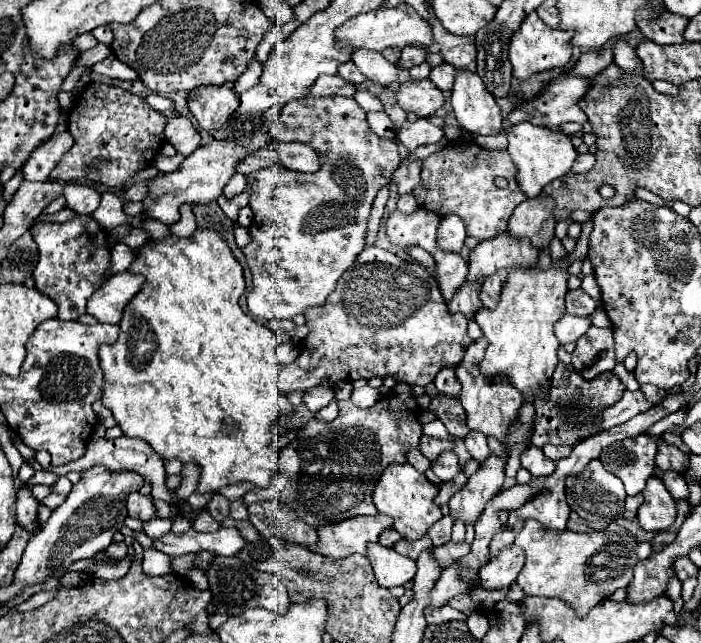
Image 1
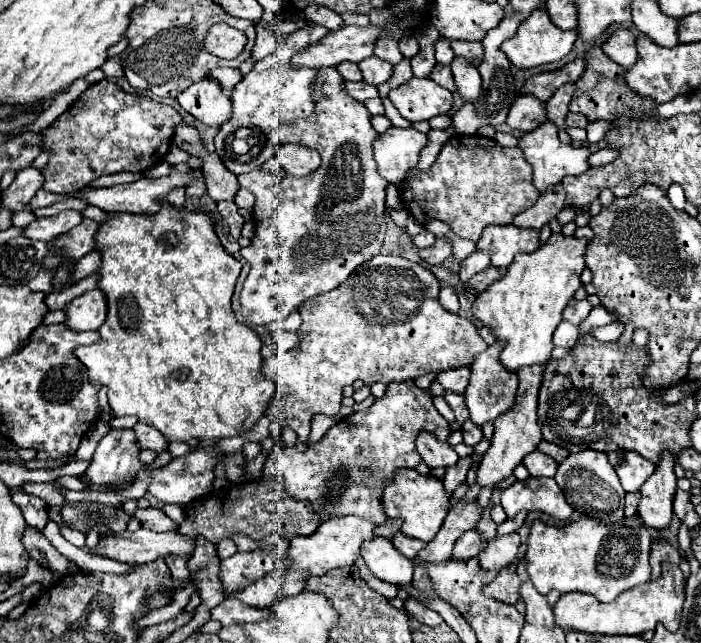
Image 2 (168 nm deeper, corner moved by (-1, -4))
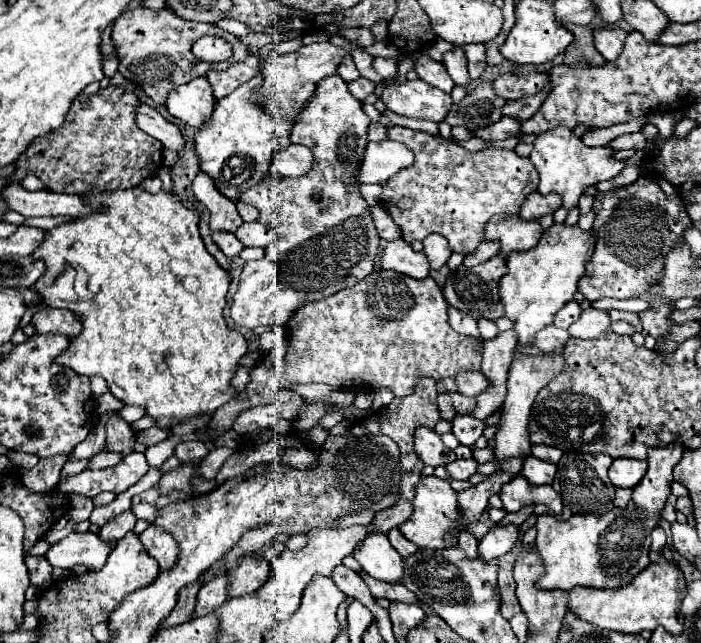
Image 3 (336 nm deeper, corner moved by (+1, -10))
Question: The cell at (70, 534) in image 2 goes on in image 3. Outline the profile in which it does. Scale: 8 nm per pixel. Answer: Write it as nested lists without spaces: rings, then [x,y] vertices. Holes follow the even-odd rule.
[[[86,459],[86,461],[68,461],[68,463],[64,465],[62,473],[60,473],[60,483],[66,481],[68,477],[72,477],[72,475],[78,475],[80,471],[84,471],[86,465],[88,465],[88,459]]]

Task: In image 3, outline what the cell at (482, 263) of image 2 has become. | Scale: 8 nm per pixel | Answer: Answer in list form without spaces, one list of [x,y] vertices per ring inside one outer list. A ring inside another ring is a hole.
[[[482,241],[480,243],[480,247],[474,251],[474,253],[470,253],[470,255],[466,255],[464,257],[464,267],[474,267],[474,265],[480,265],[480,263],[484,263],[484,261],[488,261],[490,257],[494,257],[498,253],[498,243],[486,243],[486,241]]]

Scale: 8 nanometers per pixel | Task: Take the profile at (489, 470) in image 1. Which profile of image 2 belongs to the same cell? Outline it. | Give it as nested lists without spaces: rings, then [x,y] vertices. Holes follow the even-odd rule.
[[[530,365],[528,369],[520,369],[518,375],[518,391],[516,391],[516,401],[508,413],[502,413],[494,421],[494,437],[490,441],[490,449],[484,453],[478,469],[478,485],[496,485],[500,479],[512,475],[512,469],[522,463],[522,459],[536,451],[538,443],[542,441],[540,427],[536,423],[536,405],[538,405],[538,389],[542,383],[542,373],[544,365]]]

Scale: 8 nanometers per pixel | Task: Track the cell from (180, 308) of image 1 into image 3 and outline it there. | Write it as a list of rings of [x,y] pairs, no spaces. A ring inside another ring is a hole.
[[[118,189],[118,191],[110,191],[110,193],[92,191],[86,195],[86,199],[90,199],[90,203],[94,203],[94,205],[104,205],[106,211],[50,229],[46,233],[46,239],[42,241],[42,245],[32,253],[32,259],[42,259],[46,263],[46,271],[44,271],[42,279],[38,279],[34,285],[36,291],[42,295],[42,299],[48,305],[66,307],[66,309],[74,311],[76,315],[80,315],[82,325],[84,325],[82,335],[76,335],[74,339],[70,339],[70,347],[56,359],[56,363],[62,363],[64,367],[74,369],[78,375],[86,375],[86,377],[98,375],[98,377],[106,379],[110,393],[118,401],[122,401],[124,405],[144,407],[146,415],[152,417],[156,421],[156,427],[160,427],[160,429],[170,429],[182,421],[188,421],[190,417],[214,415],[214,411],[220,405],[226,405],[228,401],[238,399],[240,393],[232,387],[230,381],[236,375],[236,371],[240,369],[240,359],[248,353],[248,343],[238,331],[230,329],[224,321],[224,305],[226,305],[226,293],[230,289],[230,275],[206,251],[206,245],[198,231],[200,215],[192,209],[186,209],[174,193],[166,193],[166,191],[158,191],[156,195],[146,193],[142,189],[126,189],[126,191]]]

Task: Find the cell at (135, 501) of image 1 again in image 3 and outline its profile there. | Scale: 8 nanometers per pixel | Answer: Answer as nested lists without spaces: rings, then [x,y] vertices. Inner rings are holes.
[[[150,525],[138,537],[140,537],[144,549],[160,563],[160,569],[162,567],[172,567],[174,565],[174,559],[178,559],[178,543],[162,527]]]

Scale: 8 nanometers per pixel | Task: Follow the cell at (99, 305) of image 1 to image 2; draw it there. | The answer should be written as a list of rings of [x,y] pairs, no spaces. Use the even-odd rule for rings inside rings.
[[[86,291],[84,295],[72,299],[66,307],[64,325],[72,331],[96,331],[106,319],[106,299],[102,291]]]

